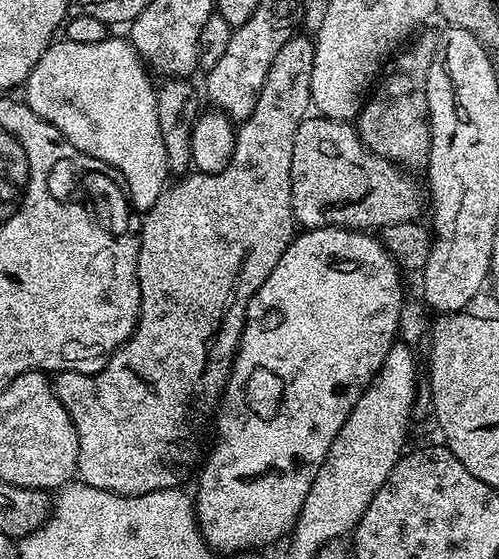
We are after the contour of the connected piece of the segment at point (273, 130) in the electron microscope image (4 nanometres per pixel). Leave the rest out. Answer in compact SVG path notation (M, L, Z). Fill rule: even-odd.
M294 35L289 41L279 49L279 55L275 55L275 63L271 63L271 67L267 71L267 79L263 83L263 91L259 91L259 103L255 103L255 111L251 111L251 115L243 122L240 122L237 129L237 142L235 143L235 151L231 155L231 163L227 163L227 167L221 173L199 173L190 172L188 175L182 176L180 179L174 180L172 184L166 188L164 193L159 195L159 199L155 203L155 207L144 210L143 220L141 221L139 255L137 256L137 278L139 279L139 291L141 292L141 310L139 311L139 319L137 326L133 329L133 336L129 340L122 343L120 349L113 352L109 362L104 365L97 373L58 373L55 377L55 388L57 390L57 398L63 403L63 407L67 407L67 415L71 415L71 419L75 423L75 431L79 435L79 459L77 460L77 471L80 480L84 484L91 487L99 487L103 491L111 491L118 493L120 497L138 497L144 493L151 491L159 491L160 489L175 489L184 486L185 480L189 476L194 476L195 470L199 465L199 457L197 461L197 444L201 441L201 432L205 429L205 424L210 424L211 418L216 414L218 404L221 400L222 393L225 392L225 384L229 382L229 372L233 369L233 360L237 355L237 348L241 343L243 335L243 327L245 326L245 316L247 315L247 307L251 303L251 299L255 295L255 291L259 291L259 287L263 287L263 283L267 279L267 275L271 275L271 271L275 271L275 267L279 263L279 259L283 259L283 251L287 251L287 247L292 243L295 236L295 222L293 220L293 208L291 207L291 151L295 143L295 131L299 131L299 123L303 123L305 118L310 116L313 100L311 99L311 67L315 67L315 51L313 50L314 42L309 41L300 35Z

